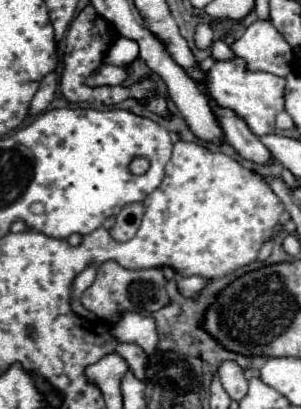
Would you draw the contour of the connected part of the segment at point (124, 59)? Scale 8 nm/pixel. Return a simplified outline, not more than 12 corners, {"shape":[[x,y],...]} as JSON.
{"shape":[[115,38],[105,64],[127,68],[139,58],[139,44]]}

